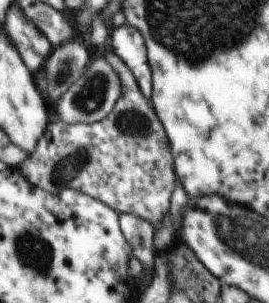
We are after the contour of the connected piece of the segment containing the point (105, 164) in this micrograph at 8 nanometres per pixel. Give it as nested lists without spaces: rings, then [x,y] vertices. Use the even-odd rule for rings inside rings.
[[[111,49],[104,54],[104,59],[118,73],[122,83],[122,97],[116,101],[114,109],[100,121],[88,123],[64,123],[53,121],[46,127],[46,133],[40,137],[36,150],[18,166],[20,173],[30,184],[47,191],[60,193],[63,189],[73,189],[90,195],[98,201],[111,206],[119,215],[130,214],[148,221],[153,231],[160,228],[166,214],[172,214],[172,193],[176,191],[178,175],[175,173],[175,158],[172,157],[171,142],[167,131],[156,113],[151,99],[146,99],[138,87],[138,81],[126,64]]]

